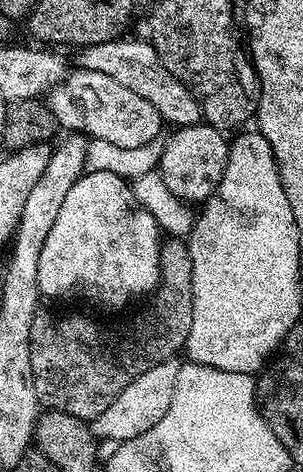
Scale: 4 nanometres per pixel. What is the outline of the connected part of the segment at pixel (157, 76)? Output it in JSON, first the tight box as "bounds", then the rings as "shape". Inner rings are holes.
{"bounds":[78,39,201,126],"shape":[[[146,39],[143,40],[103,40],[99,44],[88,44],[80,47],[78,67],[85,70],[97,70],[97,74],[105,74],[116,82],[133,90],[133,94],[145,98],[154,108],[162,114],[164,121],[171,126],[184,124],[198,124],[201,120],[199,103],[194,94],[183,85],[157,58],[157,50]]]}

